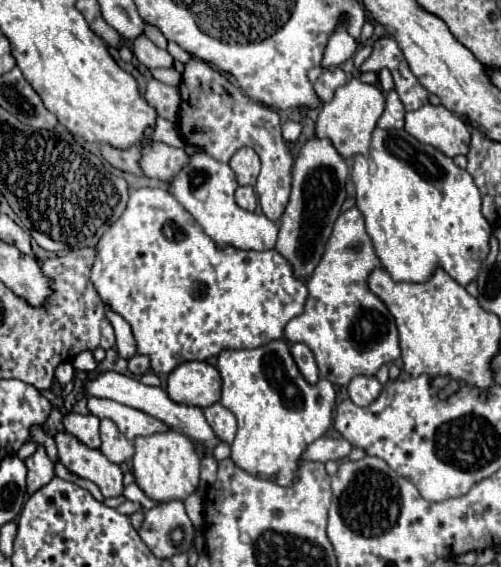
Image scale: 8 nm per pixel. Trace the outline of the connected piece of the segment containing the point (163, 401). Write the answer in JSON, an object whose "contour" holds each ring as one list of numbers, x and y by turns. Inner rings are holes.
{"contour":[[105,371,105,373,99,373,95,377,89,377,85,381,83,393,79,393,79,397,83,397,83,395,85,397,105,397,105,399,113,399,117,403,129,405,133,409,139,409,139,411,143,411,143,413,159,419,167,427,185,433,189,439,203,443,207,449,213,449,213,447,217,447,221,443,221,439,215,435,215,431,211,429,211,425,207,423,207,419,203,415,203,409,191,407,191,405,179,405,179,403,175,403,175,401,169,399,169,395,167,395,165,389,143,385,141,381,137,381,137,379,129,377,129,375,121,375,117,371]]}

